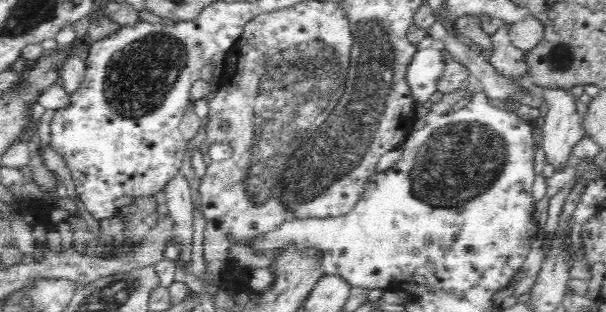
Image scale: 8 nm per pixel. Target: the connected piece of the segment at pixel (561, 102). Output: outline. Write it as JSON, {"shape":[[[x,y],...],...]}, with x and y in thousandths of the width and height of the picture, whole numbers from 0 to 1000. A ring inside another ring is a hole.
{"shape":[[[898,282],[893,301],[901,327],[894,474],[908,548],[934,529],[939,471],[965,439],[967,381],[950,353],[957,308],[947,304],[941,282]],[[919,526],[924,538],[917,538]]]}

